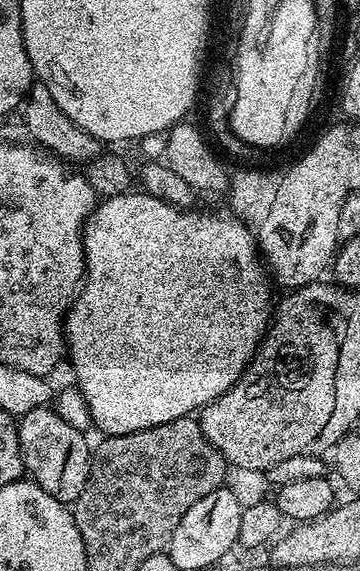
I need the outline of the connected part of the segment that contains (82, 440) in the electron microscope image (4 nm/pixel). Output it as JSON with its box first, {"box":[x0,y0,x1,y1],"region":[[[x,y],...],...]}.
{"box":[18,407,92,505],"region":[[[50,407],[30,410],[18,421],[18,440],[25,472],[49,496],[56,497],[67,505],[77,501],[89,483],[92,446],[90,447],[86,438],[85,432],[67,425]]]}

